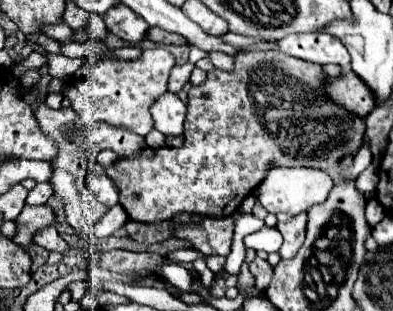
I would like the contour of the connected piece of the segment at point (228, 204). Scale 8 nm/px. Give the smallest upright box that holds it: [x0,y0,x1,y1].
[108,49,364,221]

